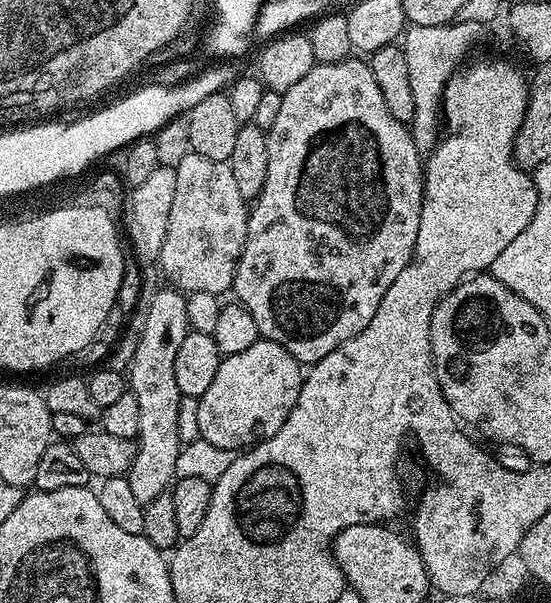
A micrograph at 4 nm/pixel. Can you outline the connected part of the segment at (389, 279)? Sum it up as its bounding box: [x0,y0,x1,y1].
[232,57,424,365]

